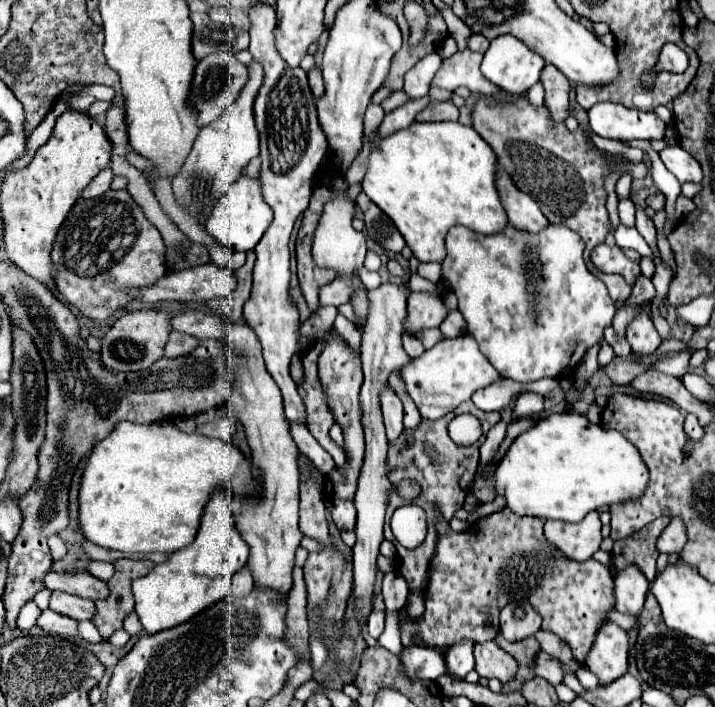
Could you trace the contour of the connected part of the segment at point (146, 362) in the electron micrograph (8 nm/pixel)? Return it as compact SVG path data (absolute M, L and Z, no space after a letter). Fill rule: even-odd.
M139 309L131 311L115 321L115 325L105 333L101 347L101 361L113 371L141 371L163 357L171 333L171 313L165 309Z

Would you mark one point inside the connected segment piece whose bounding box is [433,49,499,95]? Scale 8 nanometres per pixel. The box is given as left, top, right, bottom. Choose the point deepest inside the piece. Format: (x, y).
(462, 70)

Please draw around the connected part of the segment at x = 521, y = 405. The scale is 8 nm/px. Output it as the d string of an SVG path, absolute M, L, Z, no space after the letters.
M521 393L515 403L515 415L517 417L537 417L543 411L543 395L541 393Z

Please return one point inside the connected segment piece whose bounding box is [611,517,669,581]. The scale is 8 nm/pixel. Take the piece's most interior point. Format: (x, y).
(639, 549)

